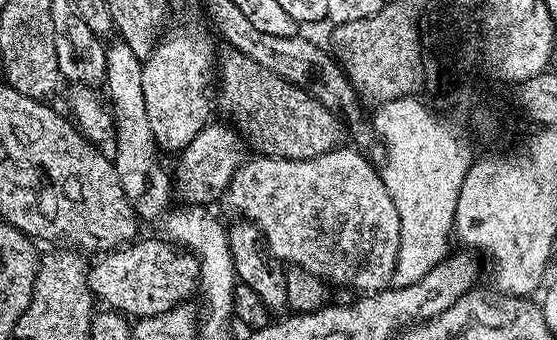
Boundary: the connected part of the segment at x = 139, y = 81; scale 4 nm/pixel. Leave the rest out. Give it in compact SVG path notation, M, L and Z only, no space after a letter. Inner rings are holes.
M120 40L108 43L105 59L107 72L103 90L109 93L109 102L113 105L111 113L117 142L117 154L112 155L113 166L119 172L119 184L123 184L134 214L142 219L157 218L164 212L169 194L171 198L171 174L157 163L159 147L151 132L151 120L147 120L147 100L143 100L143 59Z

